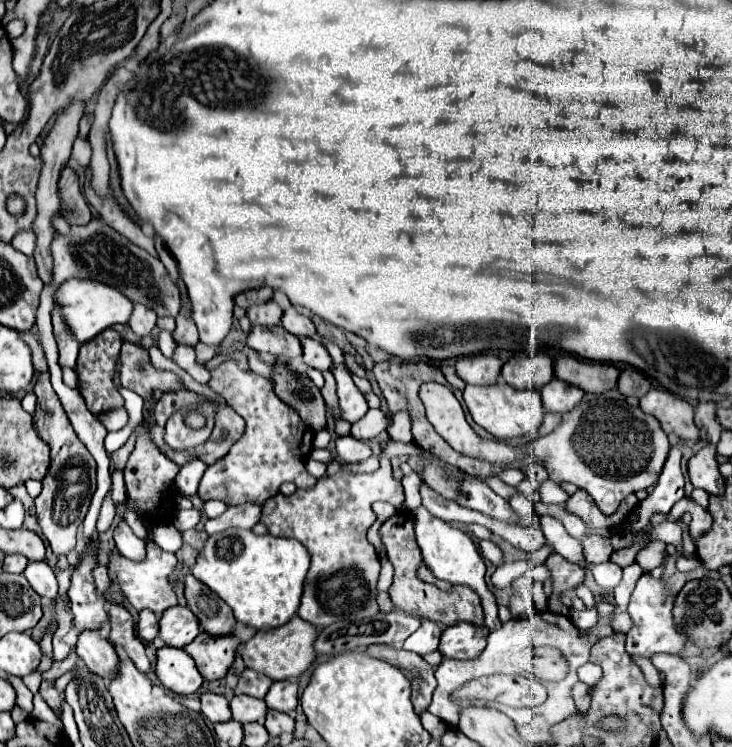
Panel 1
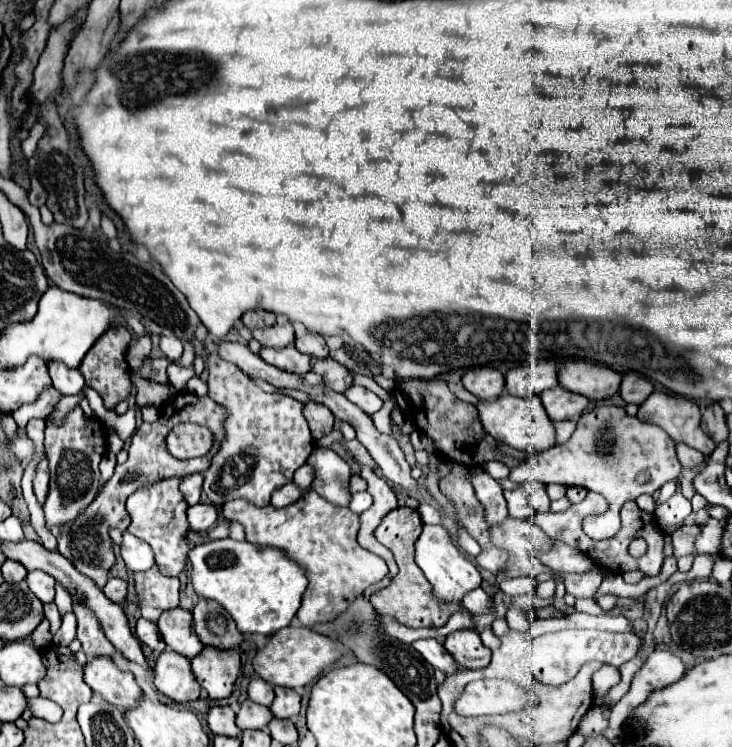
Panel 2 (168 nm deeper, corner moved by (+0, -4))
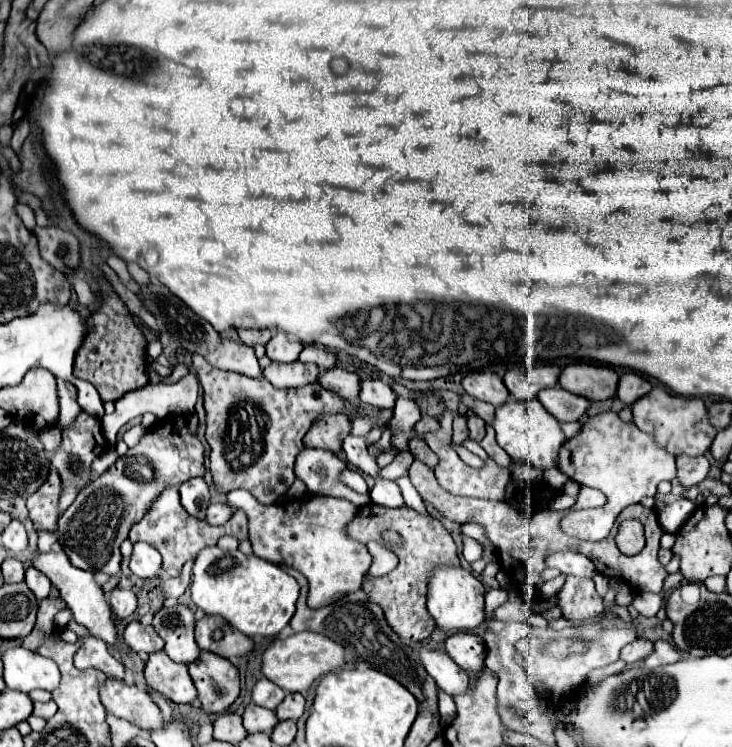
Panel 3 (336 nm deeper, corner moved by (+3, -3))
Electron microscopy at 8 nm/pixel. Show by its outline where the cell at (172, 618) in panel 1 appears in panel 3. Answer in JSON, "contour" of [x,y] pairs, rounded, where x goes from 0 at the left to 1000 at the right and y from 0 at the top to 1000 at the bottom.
{"contour":[[[223,811],[209,825],[212,846],[225,857],[225,876],[247,889],[261,889],[272,881],[275,867],[264,854],[266,827],[255,811]]]}

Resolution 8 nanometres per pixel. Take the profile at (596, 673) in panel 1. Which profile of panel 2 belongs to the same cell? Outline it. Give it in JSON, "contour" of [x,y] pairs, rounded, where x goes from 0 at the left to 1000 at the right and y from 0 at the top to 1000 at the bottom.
{"contour":[[[833,890],[820,893],[820,896],[809,904],[811,930],[814,930],[814,933],[825,933],[825,930],[833,925],[833,920],[839,920],[844,912],[847,912],[847,898],[844,898],[842,893],[833,893]]]}

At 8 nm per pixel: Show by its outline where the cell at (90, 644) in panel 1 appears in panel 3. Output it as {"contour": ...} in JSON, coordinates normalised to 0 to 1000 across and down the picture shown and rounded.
{"contour":[[[149,908],[138,918],[138,942],[143,950],[160,961],[168,961],[195,977],[217,977],[225,972],[220,950],[206,937],[206,932],[187,918],[173,918],[171,913],[157,913]]]}

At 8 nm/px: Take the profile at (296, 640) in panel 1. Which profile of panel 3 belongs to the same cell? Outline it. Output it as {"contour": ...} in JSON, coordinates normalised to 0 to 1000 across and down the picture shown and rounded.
{"contour":[[[408,846],[389,857],[376,857],[359,876],[359,902],[389,926],[417,929],[430,910],[471,892],[471,870],[452,854],[430,846]]]}

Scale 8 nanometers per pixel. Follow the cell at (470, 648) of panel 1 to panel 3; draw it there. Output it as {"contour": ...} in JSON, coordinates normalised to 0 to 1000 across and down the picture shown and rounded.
{"contour":[[[624,846],[608,857],[608,870],[624,892],[638,900],[657,900],[663,894],[665,867],[657,851],[643,846]]]}

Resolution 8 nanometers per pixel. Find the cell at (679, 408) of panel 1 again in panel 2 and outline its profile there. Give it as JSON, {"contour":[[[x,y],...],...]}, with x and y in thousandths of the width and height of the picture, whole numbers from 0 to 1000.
{"contour":[[[893,523],[872,548],[872,561],[904,572],[921,593],[937,593],[964,612],[975,604],[978,593],[956,574],[956,548],[934,531]]]}

